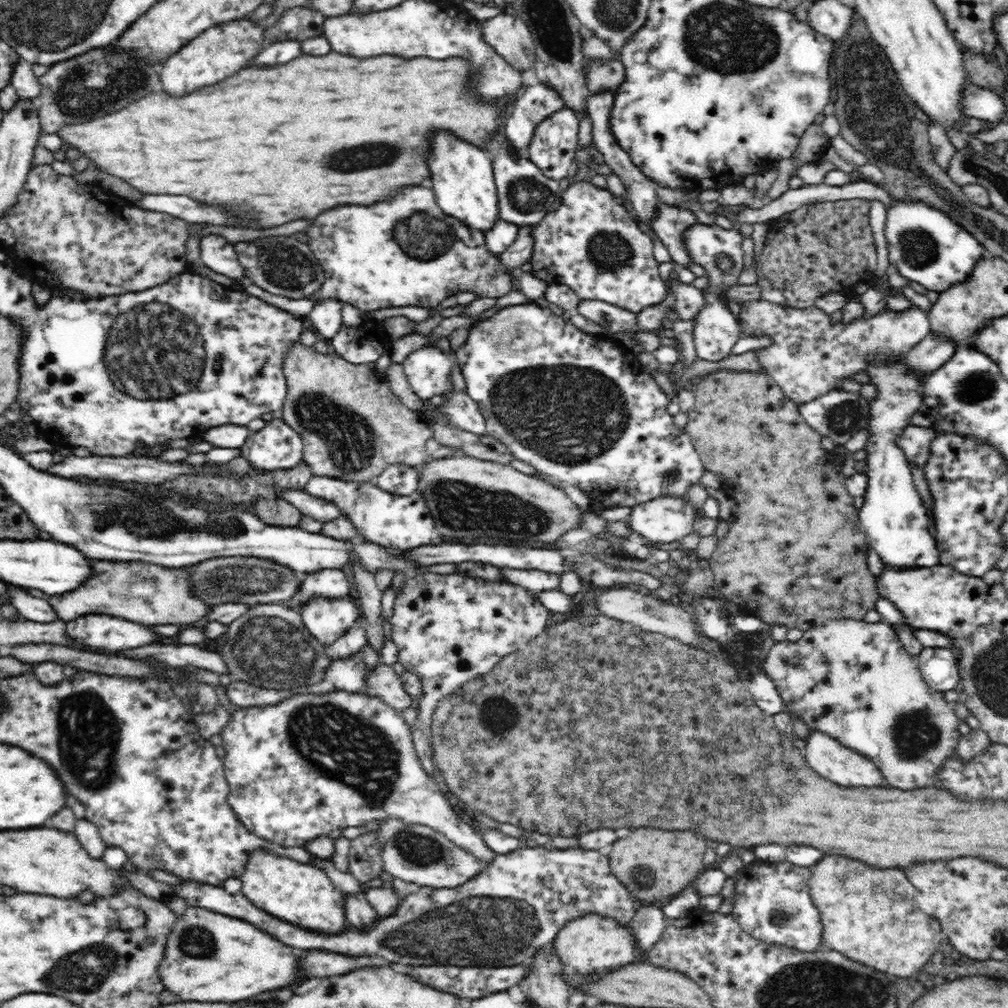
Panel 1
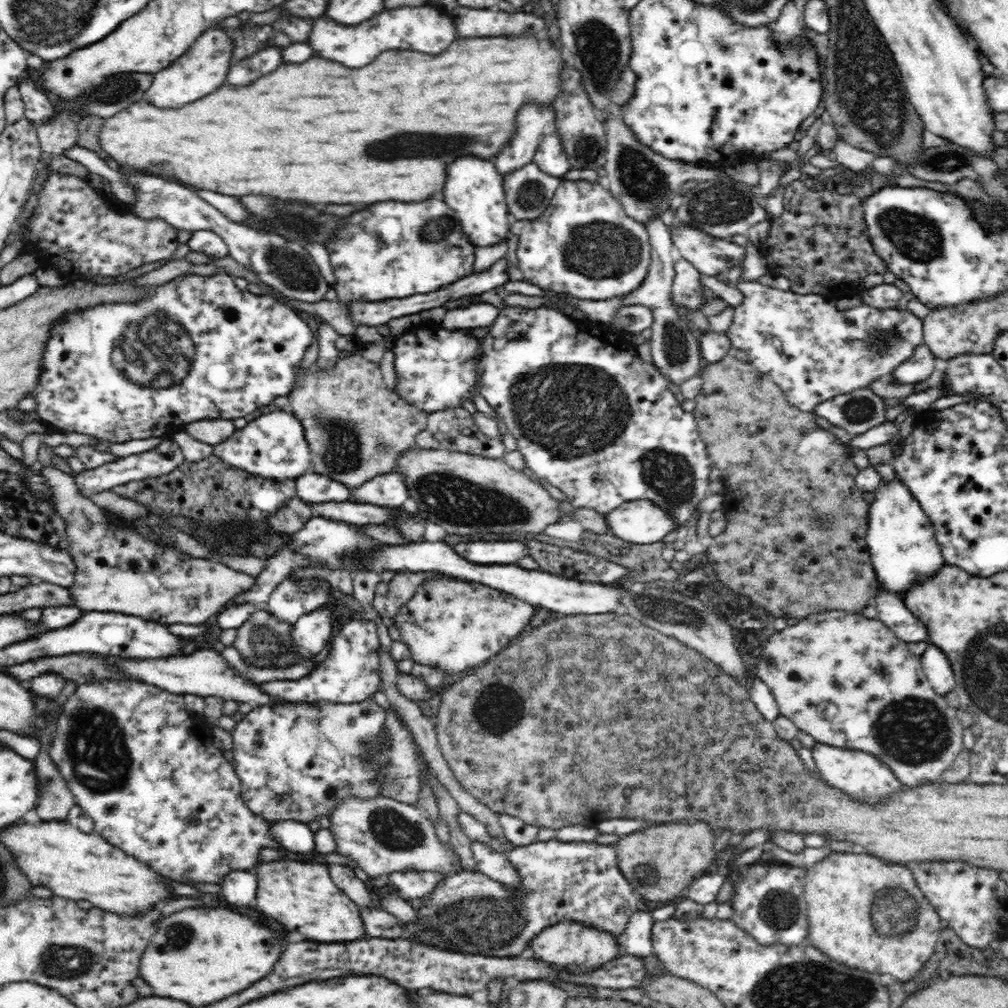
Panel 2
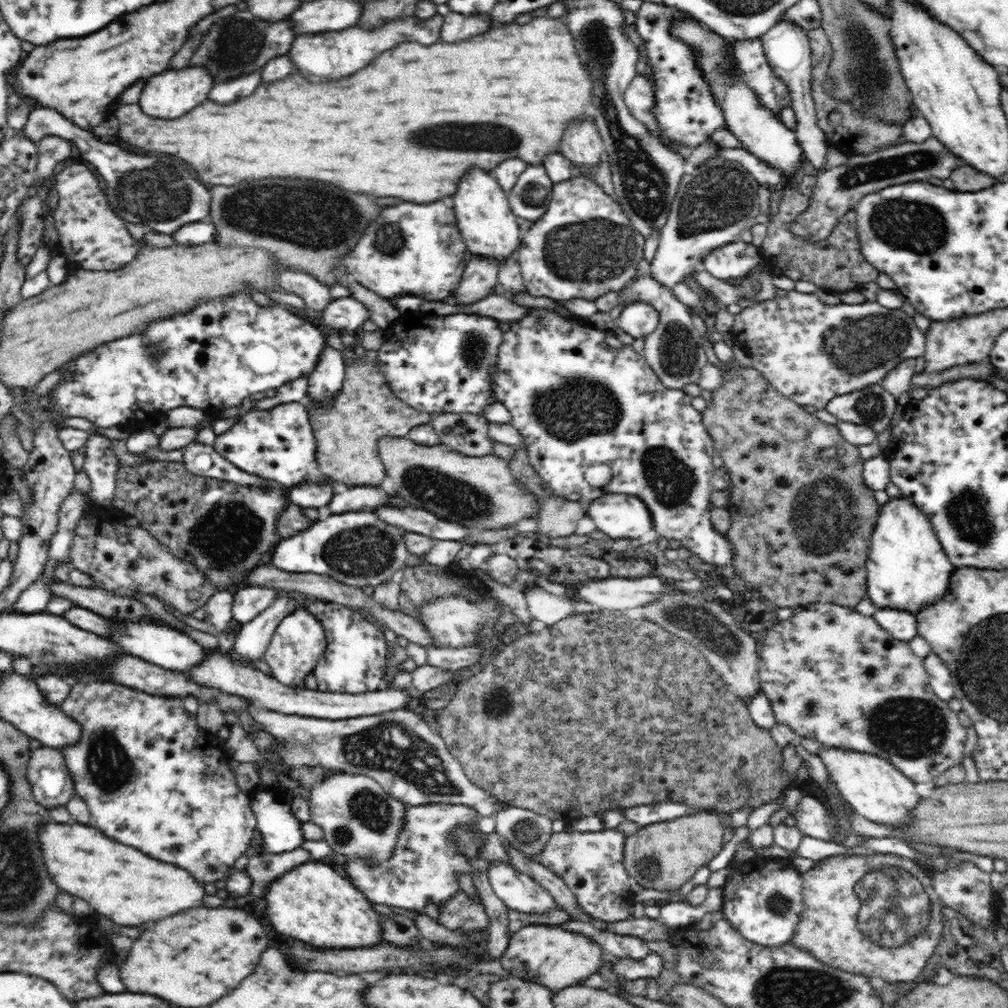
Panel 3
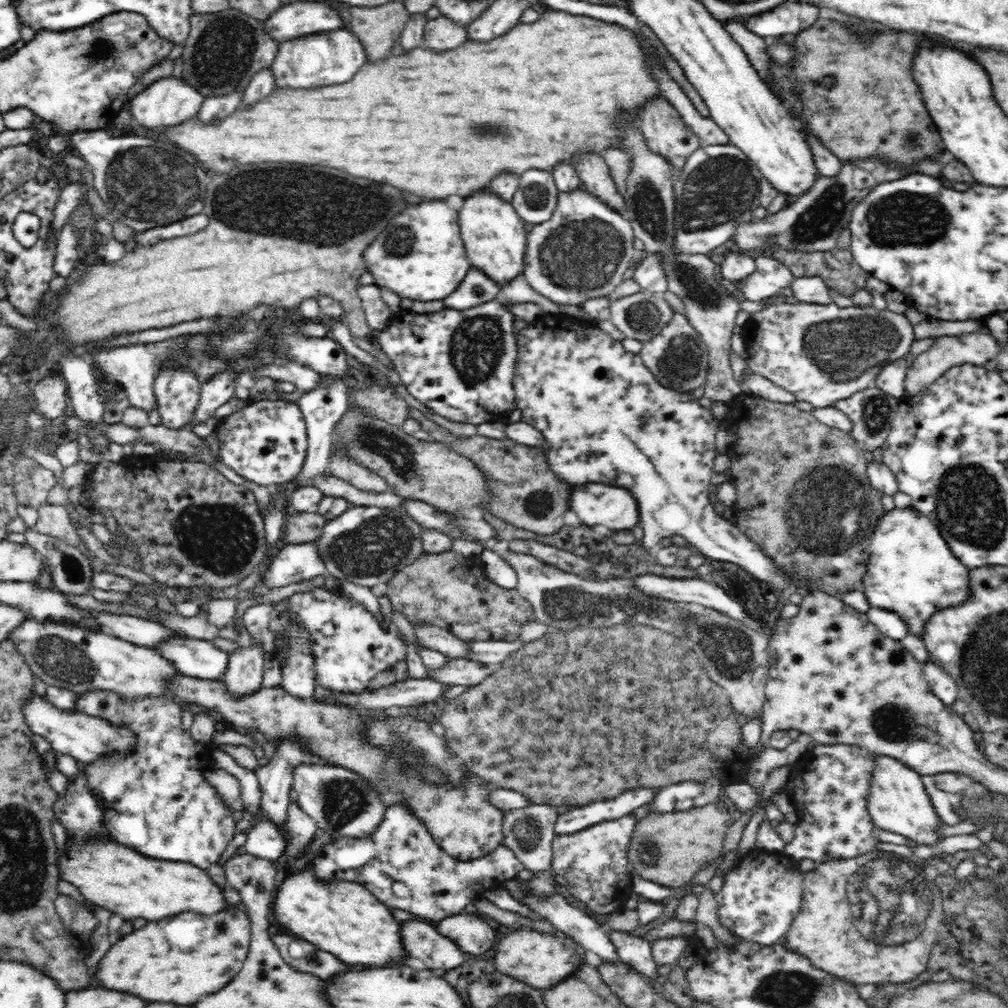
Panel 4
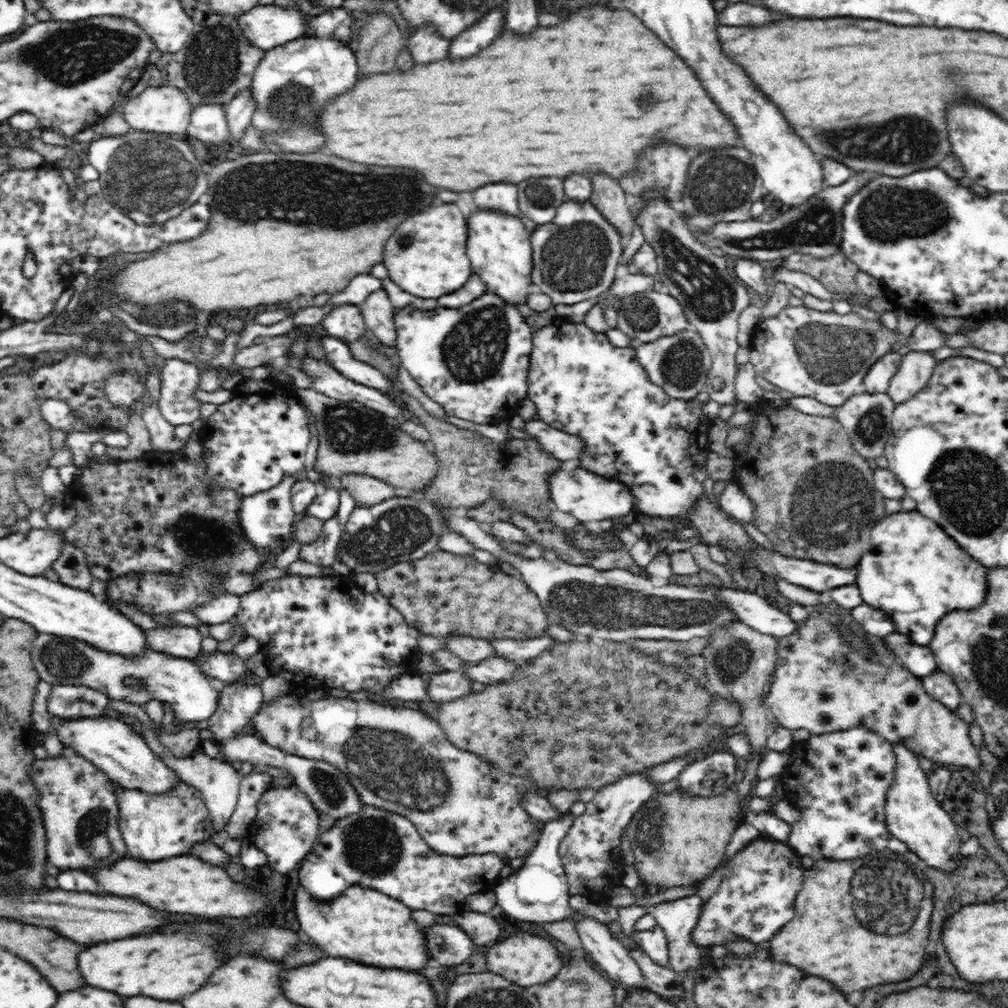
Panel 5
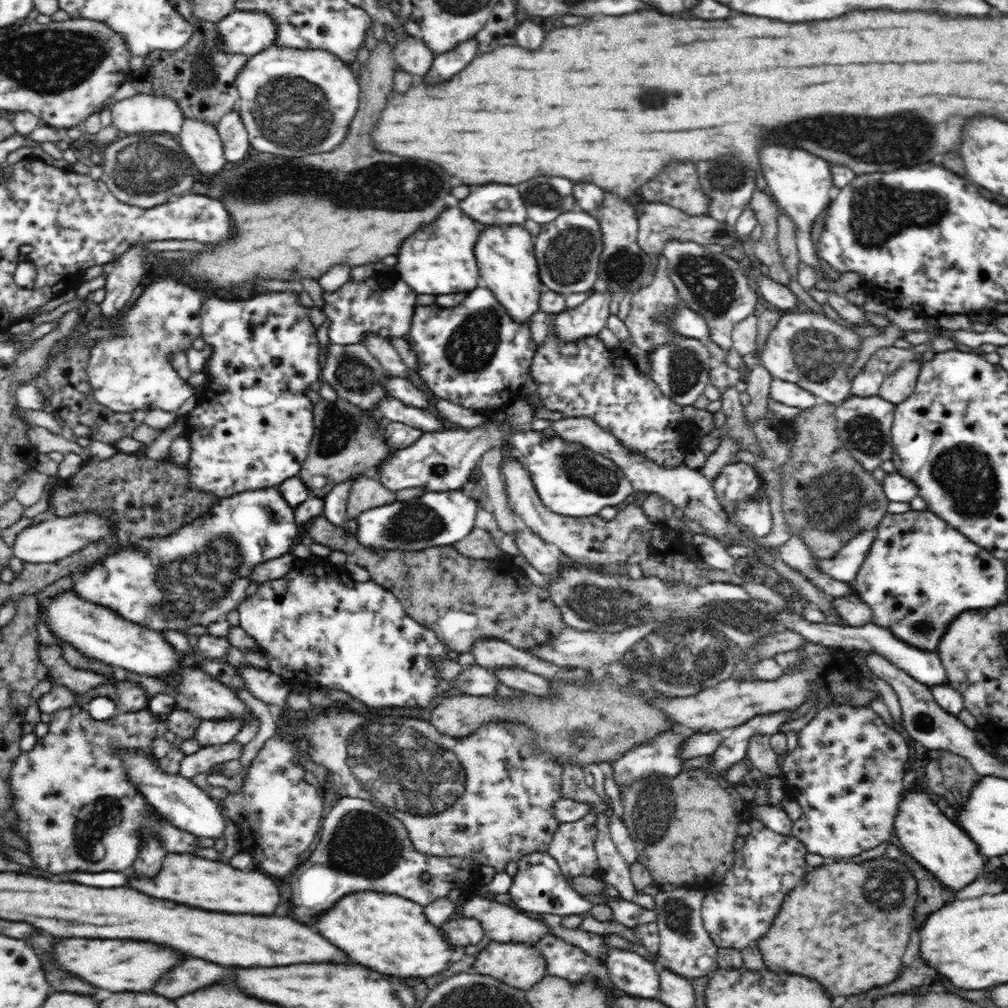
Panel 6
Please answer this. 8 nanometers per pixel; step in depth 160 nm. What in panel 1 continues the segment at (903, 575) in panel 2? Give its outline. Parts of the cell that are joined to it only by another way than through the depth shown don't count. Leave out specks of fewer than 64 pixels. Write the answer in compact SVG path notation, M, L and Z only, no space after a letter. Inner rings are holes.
M901 357L896 361L887 361L886 364L872 364L867 369L869 377L868 384L876 388L876 395L868 400L868 424L866 430L868 439L864 446L866 451L866 472L867 478L864 504L860 508L859 524L864 530L869 548L874 548L886 568L902 572L904 569L928 569L939 565L939 550L936 549L935 539L928 531L928 514L924 508L924 502L914 487L912 471L907 461L905 452L897 444L898 435L905 427L914 425L911 418L916 413L921 413L924 407L923 386L925 385L926 374L916 374Z

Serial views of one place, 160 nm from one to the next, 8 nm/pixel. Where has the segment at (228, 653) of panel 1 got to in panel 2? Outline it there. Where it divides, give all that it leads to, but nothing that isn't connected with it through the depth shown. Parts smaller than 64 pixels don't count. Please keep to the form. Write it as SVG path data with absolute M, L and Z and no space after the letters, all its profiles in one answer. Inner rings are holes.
M260 606L239 626L236 641L232 647L240 653L240 657L248 666L258 668L288 668L304 661L297 656L293 648L293 624L278 620L265 606Z

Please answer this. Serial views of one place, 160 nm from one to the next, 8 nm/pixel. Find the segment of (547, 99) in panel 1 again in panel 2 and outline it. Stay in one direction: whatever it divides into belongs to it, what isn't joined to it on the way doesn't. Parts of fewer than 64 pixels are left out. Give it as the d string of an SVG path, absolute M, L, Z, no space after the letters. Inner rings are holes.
M524 106L520 110L520 122L516 122L516 138L508 142L508 150L496 158L496 169L502 174L523 170L533 162L544 135L546 124L554 122L554 110L536 110L536 106Z

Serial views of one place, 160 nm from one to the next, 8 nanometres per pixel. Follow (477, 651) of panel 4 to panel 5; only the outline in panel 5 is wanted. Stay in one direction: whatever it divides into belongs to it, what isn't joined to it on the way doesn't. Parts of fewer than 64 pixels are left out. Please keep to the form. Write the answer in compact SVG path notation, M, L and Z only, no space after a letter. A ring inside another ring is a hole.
M548 636L524 641L512 641L511 639L493 639L489 641L492 656L502 657L515 663L526 663L532 658L538 657L546 649L551 649L558 644Z

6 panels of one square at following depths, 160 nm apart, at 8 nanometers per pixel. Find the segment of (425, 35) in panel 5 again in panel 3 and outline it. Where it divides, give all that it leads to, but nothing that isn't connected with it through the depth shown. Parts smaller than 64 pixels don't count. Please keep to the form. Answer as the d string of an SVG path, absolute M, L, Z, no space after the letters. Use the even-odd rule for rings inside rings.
M451 10L444 15L442 40L444 42L460 42L485 34L493 28L494 23L488 14L460 14Z

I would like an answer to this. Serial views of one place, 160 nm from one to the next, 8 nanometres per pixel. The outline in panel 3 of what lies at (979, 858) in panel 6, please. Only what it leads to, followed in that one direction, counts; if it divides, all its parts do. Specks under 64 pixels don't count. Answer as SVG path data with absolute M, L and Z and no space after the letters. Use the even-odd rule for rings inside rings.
M825 746L818 750L817 756L821 758L832 781L836 782L844 800L860 816L876 824L902 824L910 818L912 808L919 804L921 797L916 793L915 783L885 758Z

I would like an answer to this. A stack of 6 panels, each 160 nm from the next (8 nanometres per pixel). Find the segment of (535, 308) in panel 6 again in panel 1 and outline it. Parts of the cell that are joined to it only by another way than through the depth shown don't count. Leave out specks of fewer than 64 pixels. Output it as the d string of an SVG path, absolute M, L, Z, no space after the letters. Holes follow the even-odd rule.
M436 134L434 146L436 154L432 154L432 184L436 192L438 206L444 213L461 220L473 232L490 230L499 216L498 193L492 172L492 162L484 150L472 146L468 142L460 142L460 138L452 138L452 134Z

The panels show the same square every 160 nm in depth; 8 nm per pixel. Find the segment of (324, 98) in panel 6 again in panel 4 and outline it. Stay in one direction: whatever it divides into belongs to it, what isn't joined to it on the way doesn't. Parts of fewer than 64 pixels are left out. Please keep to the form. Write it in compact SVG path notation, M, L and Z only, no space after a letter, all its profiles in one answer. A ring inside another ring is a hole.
M338 29L283 42L271 69L274 86L316 88L348 82L367 61L364 46L356 35L346 29Z

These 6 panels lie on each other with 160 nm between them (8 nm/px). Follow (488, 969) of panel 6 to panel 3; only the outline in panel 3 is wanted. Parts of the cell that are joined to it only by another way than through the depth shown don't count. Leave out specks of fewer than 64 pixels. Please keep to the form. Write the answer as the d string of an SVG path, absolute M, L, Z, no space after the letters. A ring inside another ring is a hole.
M528 925L521 927L511 936L508 948L501 956L500 964L502 968L510 970L513 977L541 984L557 992L564 987L584 984L592 974L598 972L602 965L602 947L589 936L581 932L564 930L559 925Z

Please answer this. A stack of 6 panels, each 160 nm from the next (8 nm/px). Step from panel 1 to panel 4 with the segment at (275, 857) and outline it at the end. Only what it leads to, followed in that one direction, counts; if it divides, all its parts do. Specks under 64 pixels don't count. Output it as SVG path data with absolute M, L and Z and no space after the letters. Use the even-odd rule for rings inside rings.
M302 866L282 882L276 892L274 916L276 922L288 928L294 936L304 938L324 952L338 956L346 964L398 964L406 958L402 950L400 924L388 912L388 907L361 884L332 882L332 886L320 886L312 868Z

